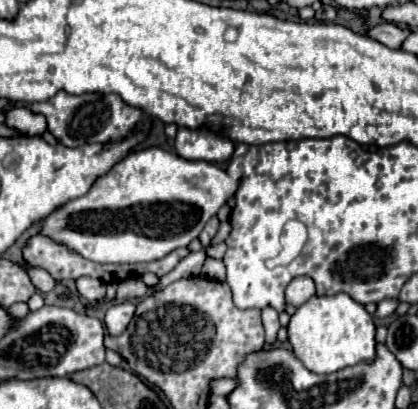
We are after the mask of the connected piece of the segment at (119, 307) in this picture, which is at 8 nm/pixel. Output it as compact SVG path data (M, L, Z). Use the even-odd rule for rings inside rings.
M116 302L106 310L104 322L106 322L106 328L108 328L110 336L118 336L126 330L128 322L134 316L134 310L136 310L136 306L132 302Z

